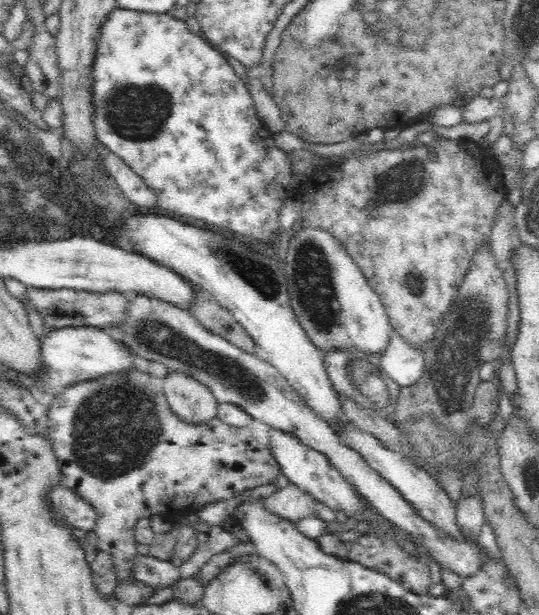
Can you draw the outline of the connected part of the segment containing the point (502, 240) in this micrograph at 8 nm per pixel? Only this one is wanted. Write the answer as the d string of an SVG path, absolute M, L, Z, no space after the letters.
M505 192L504 199L500 203L500 207L494 213L494 221L492 221L492 233L490 239L494 243L493 251L497 256L499 264L503 269L510 268L507 257L510 255L510 249L520 243L521 234L518 230L518 222L516 222L516 205L508 200Z

